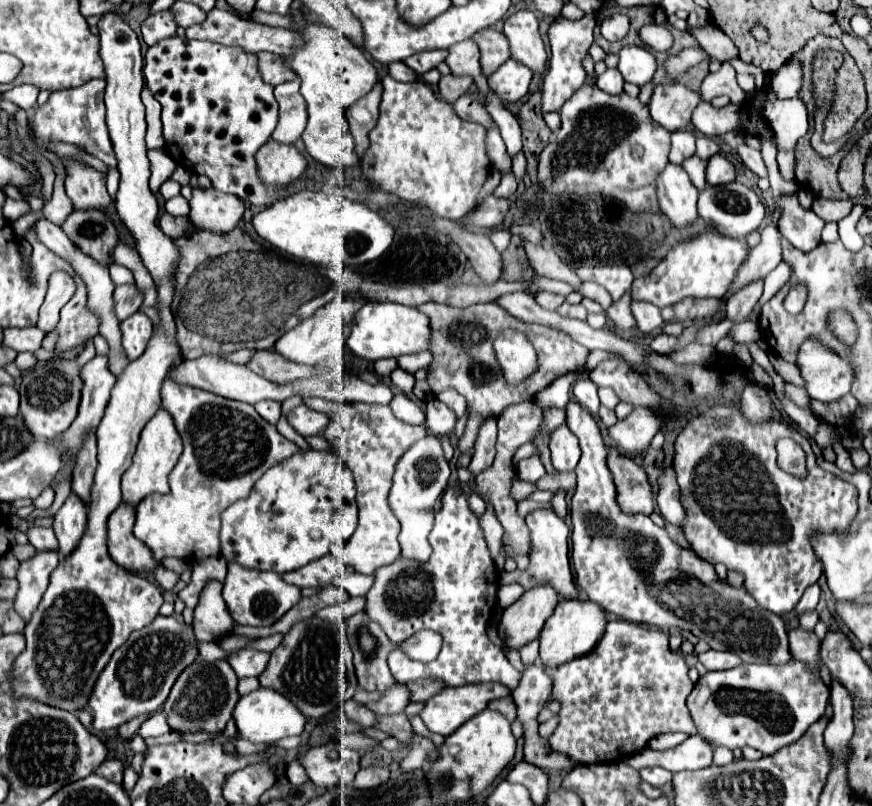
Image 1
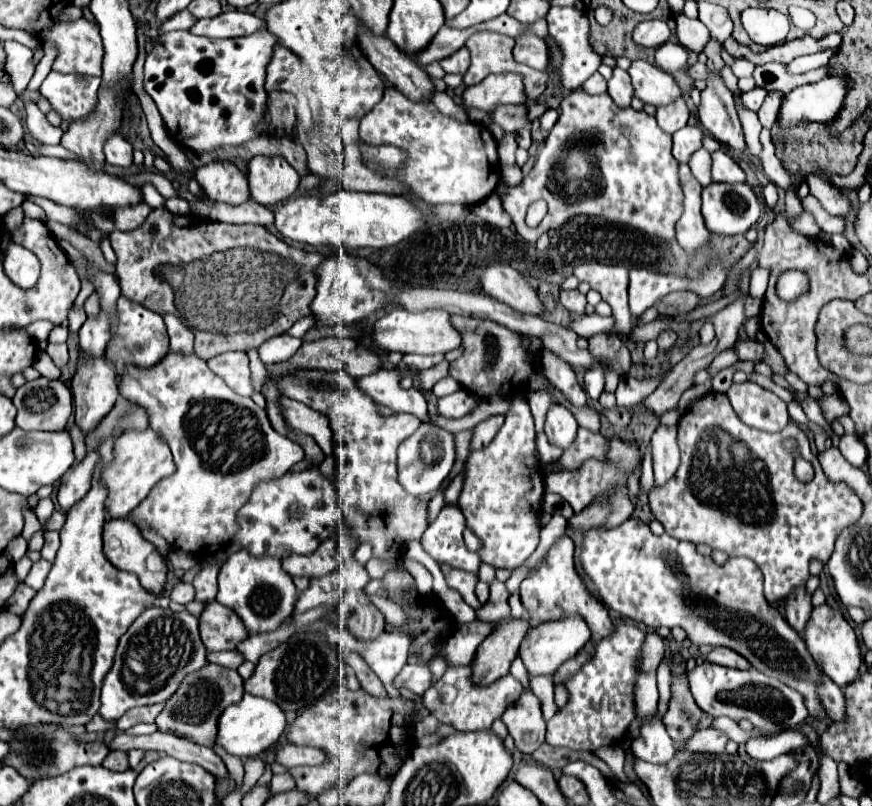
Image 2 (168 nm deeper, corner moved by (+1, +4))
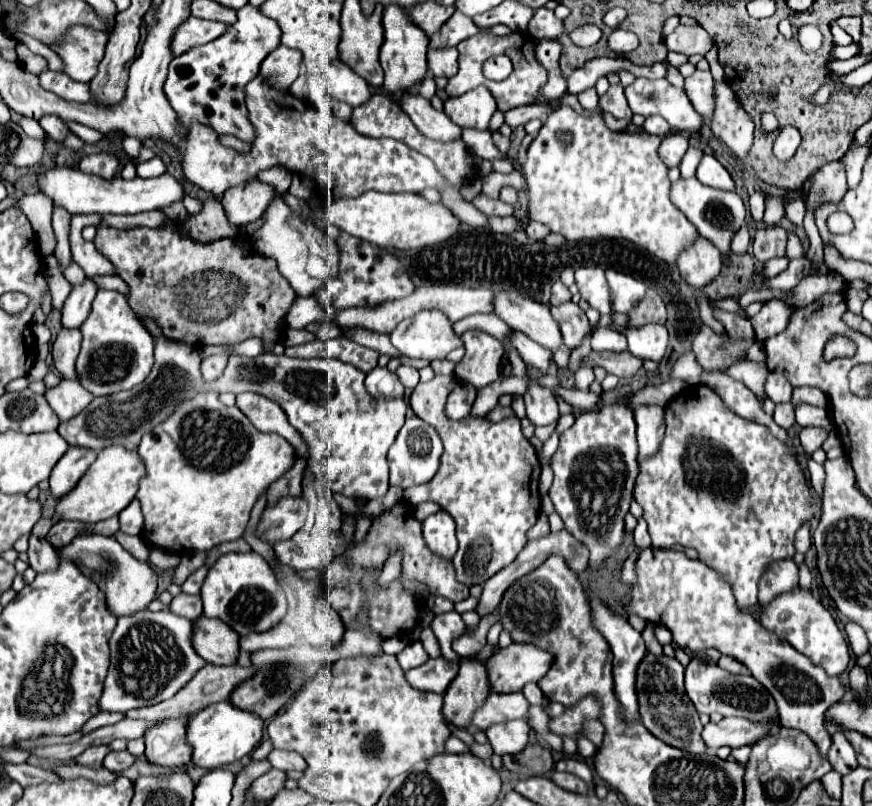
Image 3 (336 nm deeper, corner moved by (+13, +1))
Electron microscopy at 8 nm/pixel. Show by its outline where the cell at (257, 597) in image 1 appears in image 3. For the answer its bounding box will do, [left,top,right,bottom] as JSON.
[201,552,287,636]

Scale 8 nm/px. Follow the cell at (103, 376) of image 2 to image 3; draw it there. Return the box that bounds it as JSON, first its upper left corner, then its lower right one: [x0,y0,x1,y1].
[53,328,81,380]

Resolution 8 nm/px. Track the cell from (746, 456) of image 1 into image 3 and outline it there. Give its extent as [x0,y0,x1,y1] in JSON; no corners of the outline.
[633,384,817,610]

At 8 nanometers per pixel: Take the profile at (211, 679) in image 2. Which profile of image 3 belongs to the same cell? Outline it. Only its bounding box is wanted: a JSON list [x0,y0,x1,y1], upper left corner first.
[145,718,191,768]

